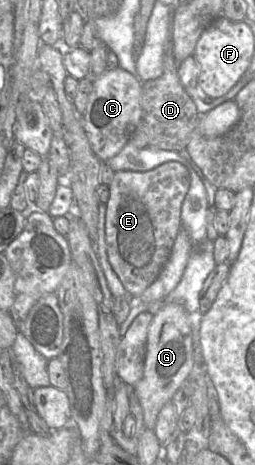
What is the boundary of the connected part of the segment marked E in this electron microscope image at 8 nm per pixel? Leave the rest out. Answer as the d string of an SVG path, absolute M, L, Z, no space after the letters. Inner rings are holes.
M175 161L145 172L115 172L106 203L106 249L114 272L130 296L139 297L167 262L182 228L181 207L189 187L187 168Z

